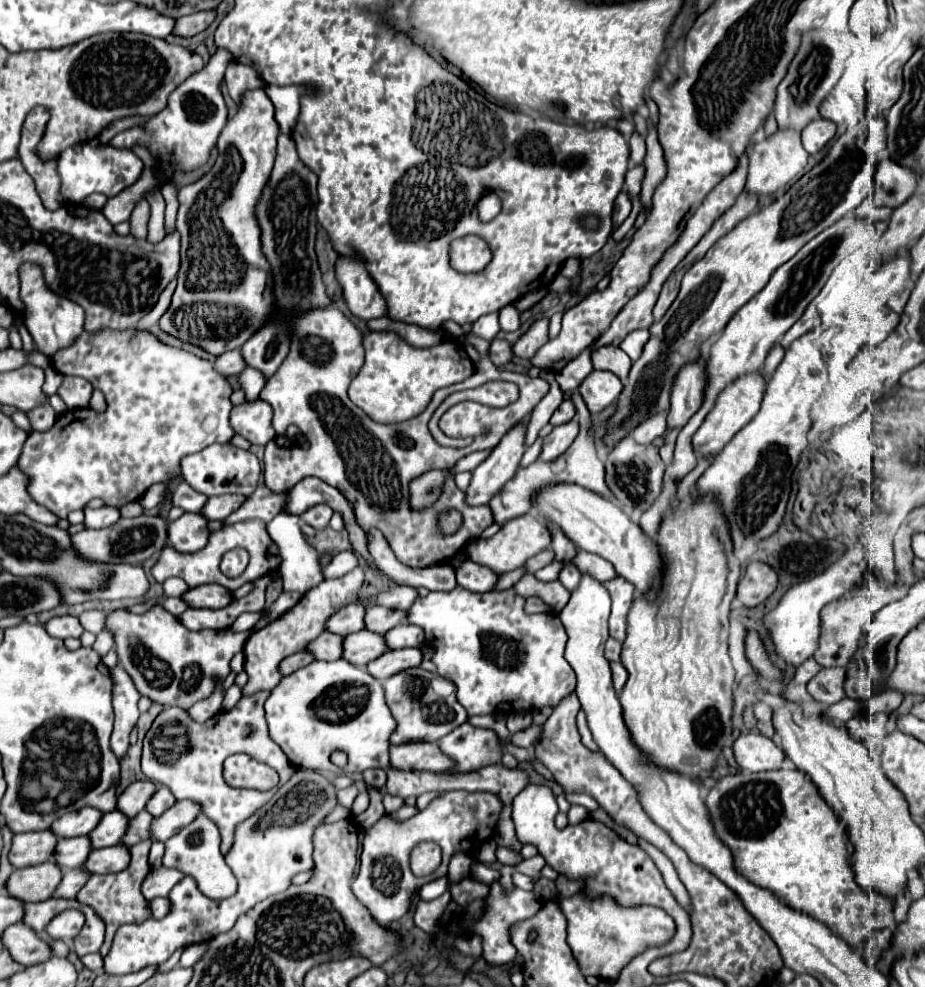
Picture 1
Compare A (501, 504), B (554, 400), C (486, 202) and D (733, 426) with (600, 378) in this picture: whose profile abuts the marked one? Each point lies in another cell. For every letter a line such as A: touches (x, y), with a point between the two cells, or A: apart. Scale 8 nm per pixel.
A: touches (585, 402)
B: apart
C: apart
D: apart

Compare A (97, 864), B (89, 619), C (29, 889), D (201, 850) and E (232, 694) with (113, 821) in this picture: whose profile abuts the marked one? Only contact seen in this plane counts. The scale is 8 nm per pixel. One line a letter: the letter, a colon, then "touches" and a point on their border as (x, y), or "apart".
A: touches (107, 846)
B: apart
C: apart
D: apart
E: apart

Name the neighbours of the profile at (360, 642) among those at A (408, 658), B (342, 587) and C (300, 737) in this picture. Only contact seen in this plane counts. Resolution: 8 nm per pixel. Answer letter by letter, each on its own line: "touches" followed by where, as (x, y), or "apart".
A: touches (376, 658)
B: apart
C: touches (353, 663)

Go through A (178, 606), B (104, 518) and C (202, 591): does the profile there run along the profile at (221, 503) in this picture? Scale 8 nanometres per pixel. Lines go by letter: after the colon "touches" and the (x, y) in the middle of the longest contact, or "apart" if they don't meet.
A: apart
B: apart
C: apart

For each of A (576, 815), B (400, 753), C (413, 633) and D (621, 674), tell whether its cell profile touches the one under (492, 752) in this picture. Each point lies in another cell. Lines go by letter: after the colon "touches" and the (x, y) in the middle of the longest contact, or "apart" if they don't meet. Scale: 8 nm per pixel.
A: apart
B: touches (448, 755)
C: apart
D: apart

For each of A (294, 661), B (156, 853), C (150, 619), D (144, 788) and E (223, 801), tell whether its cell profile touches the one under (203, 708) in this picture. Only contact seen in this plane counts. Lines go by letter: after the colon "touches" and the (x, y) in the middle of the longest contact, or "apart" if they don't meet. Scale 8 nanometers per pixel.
A: apart
B: apart
C: touches (210, 694)
D: apart
E: touches (204, 720)

